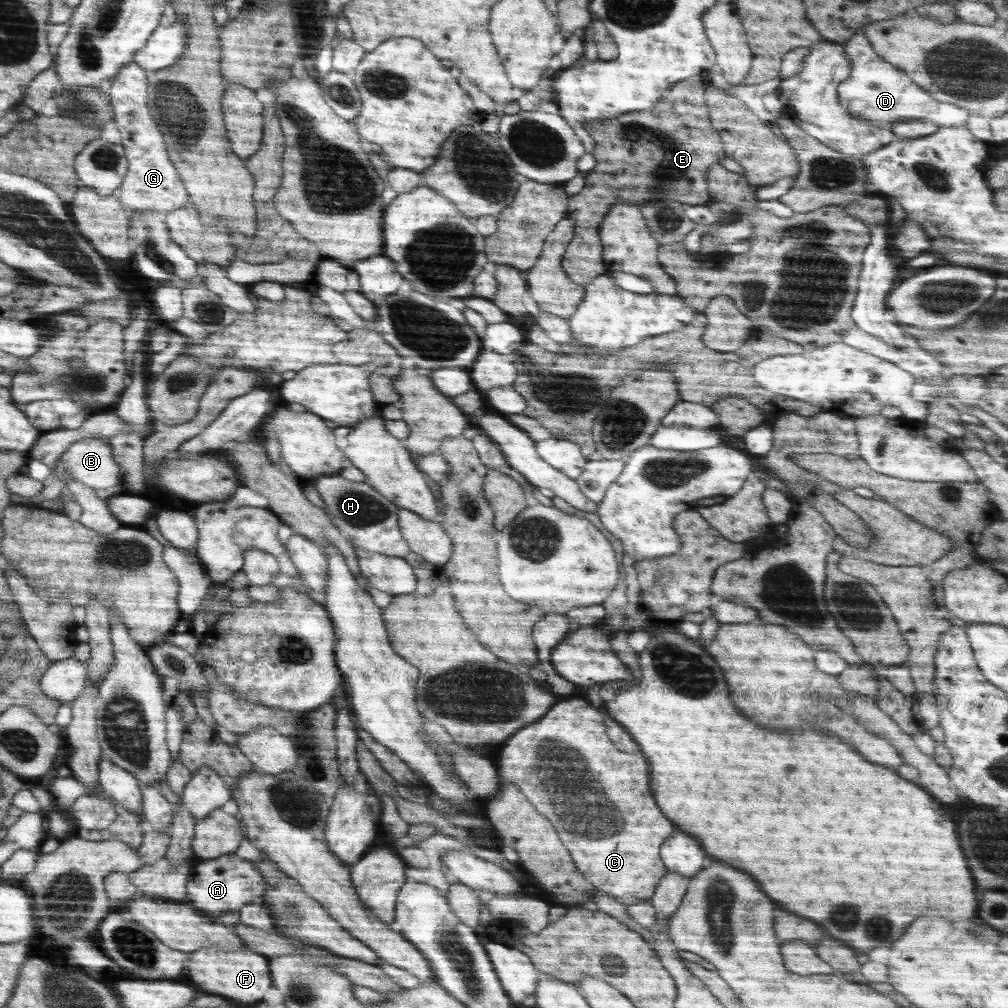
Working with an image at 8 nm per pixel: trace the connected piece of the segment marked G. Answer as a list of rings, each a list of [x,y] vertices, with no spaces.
[[[128,64],[128,68],[122,68],[115,79],[102,86],[110,96],[111,104],[115,109],[114,121],[120,131],[120,142],[125,148],[127,160],[130,162],[127,176],[123,179],[123,184],[118,188],[117,193],[120,195],[123,207],[133,217],[137,217],[138,210],[144,212],[148,210],[147,216],[141,217],[156,216],[150,214],[154,210],[160,212],[158,216],[162,216],[162,212],[174,211],[174,208],[180,208],[182,204],[188,202],[188,194],[182,186],[182,180],[166,152],[164,135],[154,122],[154,115],[148,102],[146,80],[146,72],[138,64]]]

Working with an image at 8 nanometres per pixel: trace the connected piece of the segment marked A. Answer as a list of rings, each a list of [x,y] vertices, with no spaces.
[[[235,853],[219,857],[208,862],[197,861],[192,868],[192,877],[186,887],[186,902],[214,920],[219,918],[222,912],[240,910],[242,905],[258,901],[265,889],[264,878],[259,870],[250,864],[250,861],[242,860]]]

